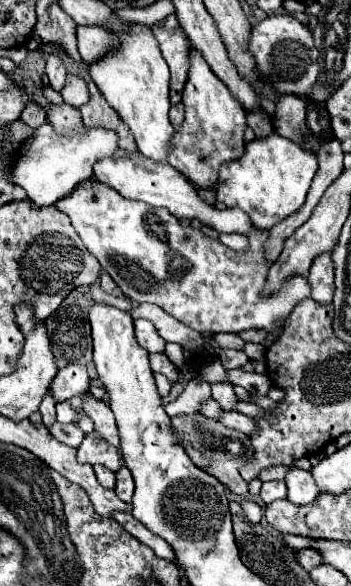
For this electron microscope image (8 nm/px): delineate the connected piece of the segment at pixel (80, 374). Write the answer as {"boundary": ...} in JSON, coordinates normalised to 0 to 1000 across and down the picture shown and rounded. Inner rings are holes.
{"boundary":[[[194,621],[188,628],[165,631],[148,652],[148,676],[160,686],[182,686],[217,672],[239,672],[256,662],[256,642],[245,625]]]}

